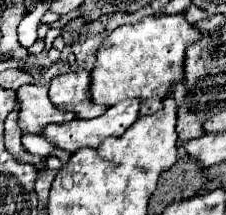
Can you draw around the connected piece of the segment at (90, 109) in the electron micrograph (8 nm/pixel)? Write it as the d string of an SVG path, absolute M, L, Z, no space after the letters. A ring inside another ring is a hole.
M87 70L55 76L49 84L49 98L53 106L65 112L73 112L75 118L83 120L101 116L107 108L95 106L93 100L89 100L89 82L91 78Z

